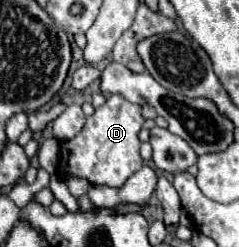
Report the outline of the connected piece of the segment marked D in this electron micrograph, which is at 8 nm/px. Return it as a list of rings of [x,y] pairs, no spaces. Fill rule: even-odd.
[[[113,94],[107,98],[107,102],[99,108],[95,108],[95,114],[87,118],[83,130],[73,138],[61,144],[61,164],[59,164],[59,176],[73,174],[89,180],[91,184],[103,184],[103,186],[121,186],[133,172],[137,172],[143,166],[143,160],[139,156],[139,130],[143,126],[141,106],[127,102],[123,96]]]

